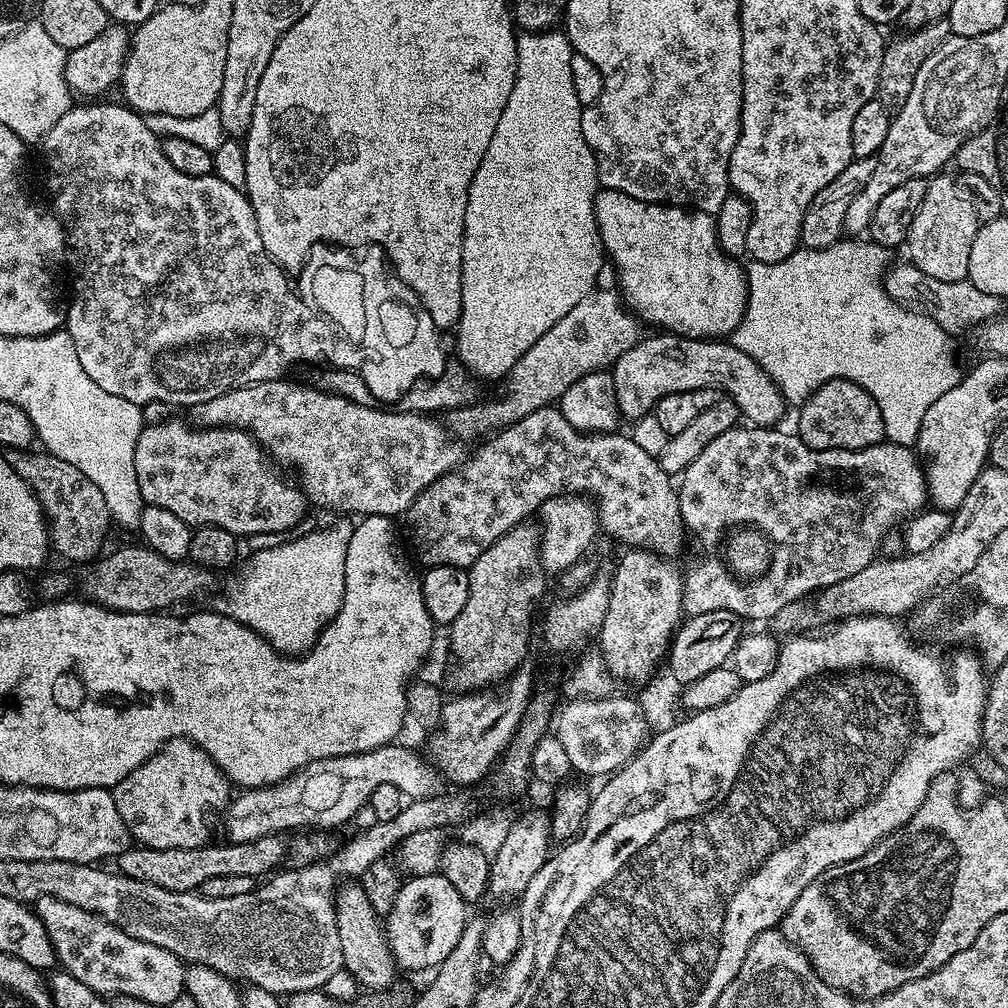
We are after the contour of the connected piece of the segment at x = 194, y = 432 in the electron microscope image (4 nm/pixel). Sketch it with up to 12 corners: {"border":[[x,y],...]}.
{"border":[[242,428],[141,430],[145,505],[238,538],[285,532],[306,497]]}

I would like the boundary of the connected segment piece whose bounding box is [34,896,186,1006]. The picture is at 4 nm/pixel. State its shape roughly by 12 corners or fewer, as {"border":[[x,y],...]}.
{"border":[[53,896],[59,967],[99,996],[167,1006],[186,964]]}

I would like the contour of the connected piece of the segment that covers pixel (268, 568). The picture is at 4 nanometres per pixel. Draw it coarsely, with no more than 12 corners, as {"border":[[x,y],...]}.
{"border":[[349,525],[255,551],[214,604],[281,654],[340,612]]}

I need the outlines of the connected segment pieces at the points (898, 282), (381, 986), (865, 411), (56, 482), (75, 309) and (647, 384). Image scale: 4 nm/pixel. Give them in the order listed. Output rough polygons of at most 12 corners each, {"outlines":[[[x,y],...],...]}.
{"outlines":[[[915,264],[887,269],[888,296],[955,334],[1002,312],[967,280],[938,282]],[[363,883],[337,887],[343,971],[373,993],[398,965]],[[828,380],[799,405],[814,450],[885,439],[882,410],[849,380]],[[47,450],[9,451],[55,555],[95,561],[113,523],[102,490]],[[123,103],[42,138],[66,331],[130,402],[355,369]],[[720,338],[637,340],[610,369],[625,421],[666,394],[719,386],[749,425],[784,395]]]}

